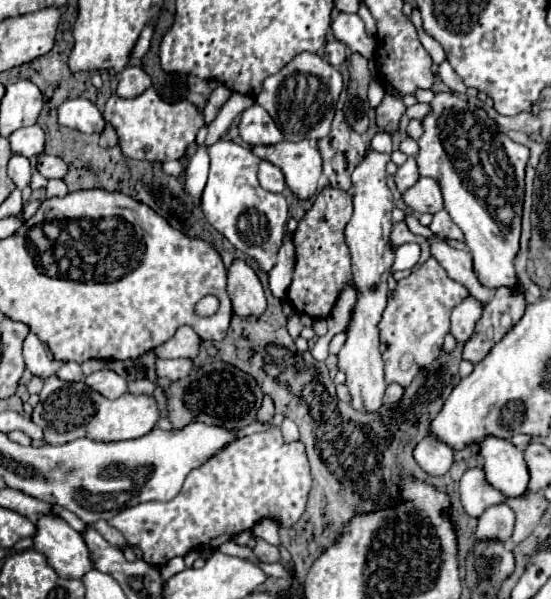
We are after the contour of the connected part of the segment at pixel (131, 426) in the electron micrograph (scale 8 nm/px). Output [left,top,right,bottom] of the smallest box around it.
[31,377,161,445]

